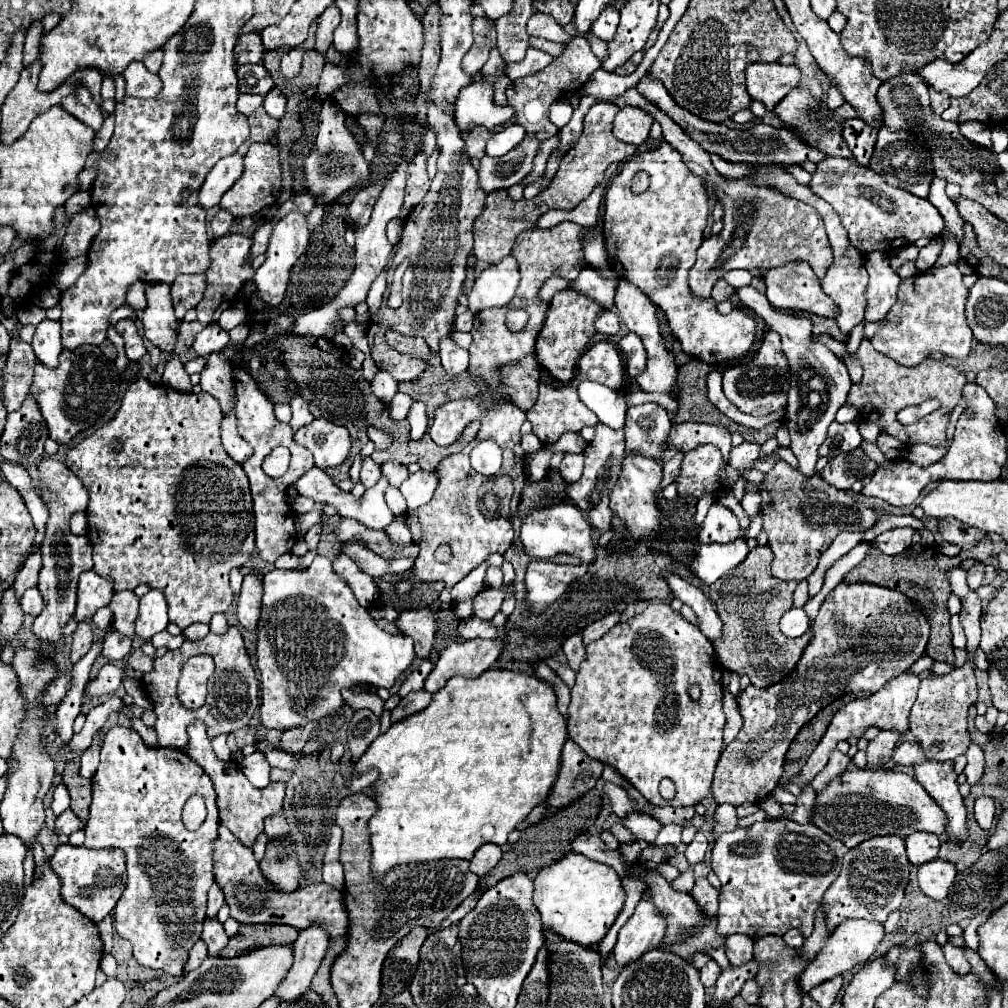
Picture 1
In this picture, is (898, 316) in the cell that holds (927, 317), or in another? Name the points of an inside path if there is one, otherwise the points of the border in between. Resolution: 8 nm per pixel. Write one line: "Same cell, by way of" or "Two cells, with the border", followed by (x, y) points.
Same cell, by way of (914, 311)

